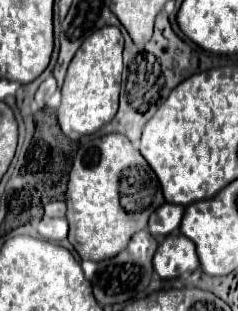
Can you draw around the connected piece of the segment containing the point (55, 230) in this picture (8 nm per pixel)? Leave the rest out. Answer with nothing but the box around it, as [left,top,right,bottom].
[38,217,68,241]

